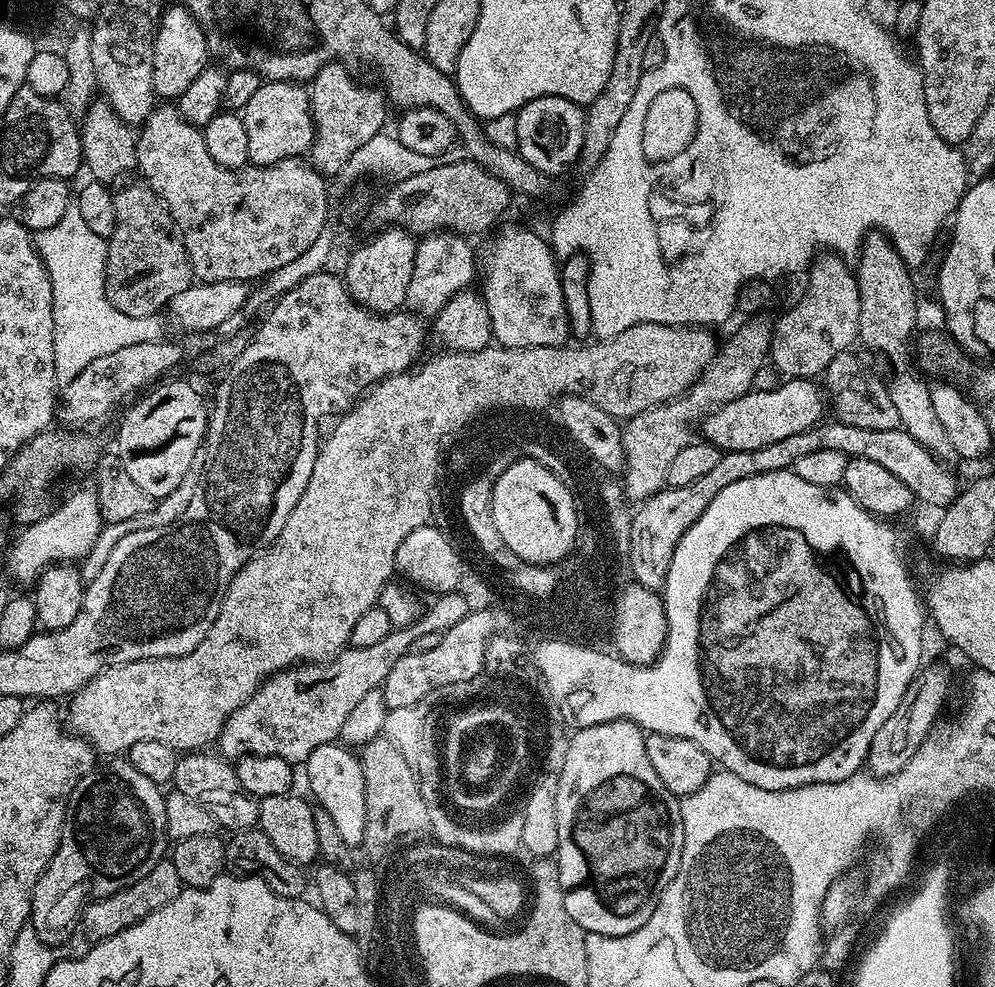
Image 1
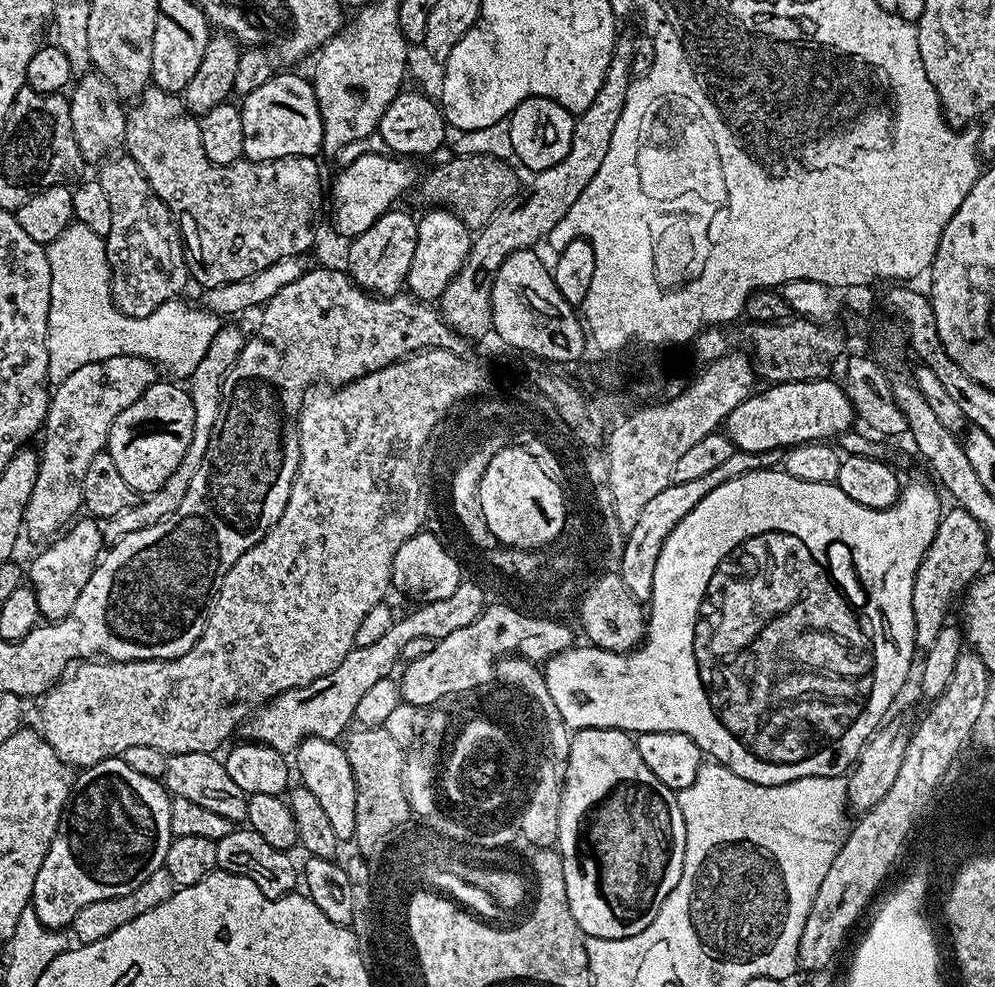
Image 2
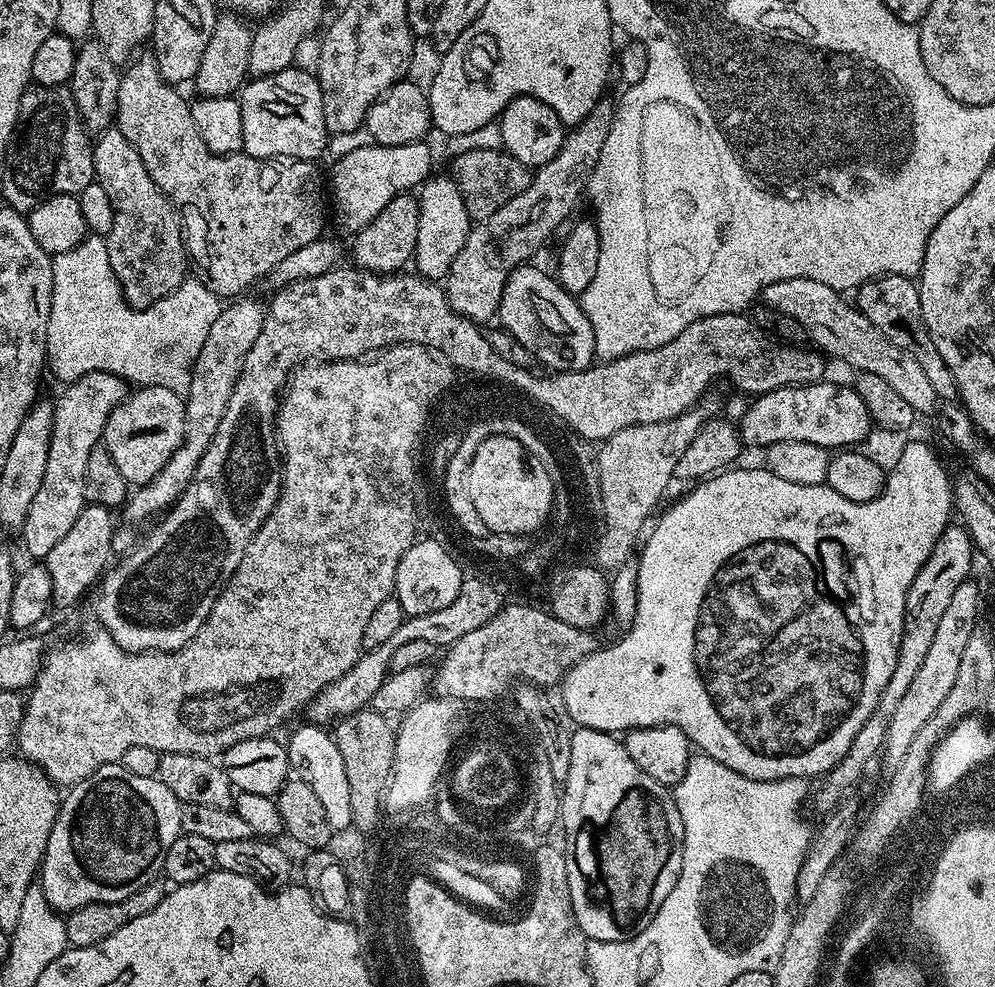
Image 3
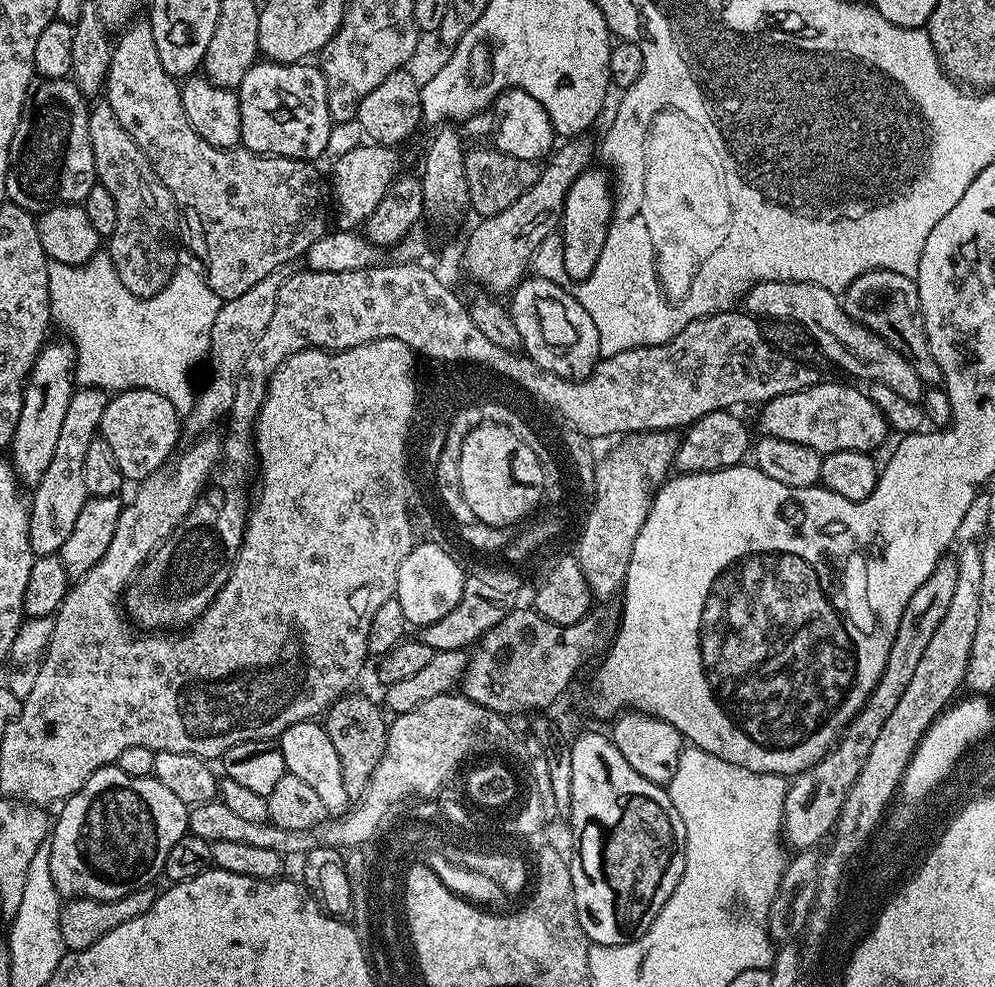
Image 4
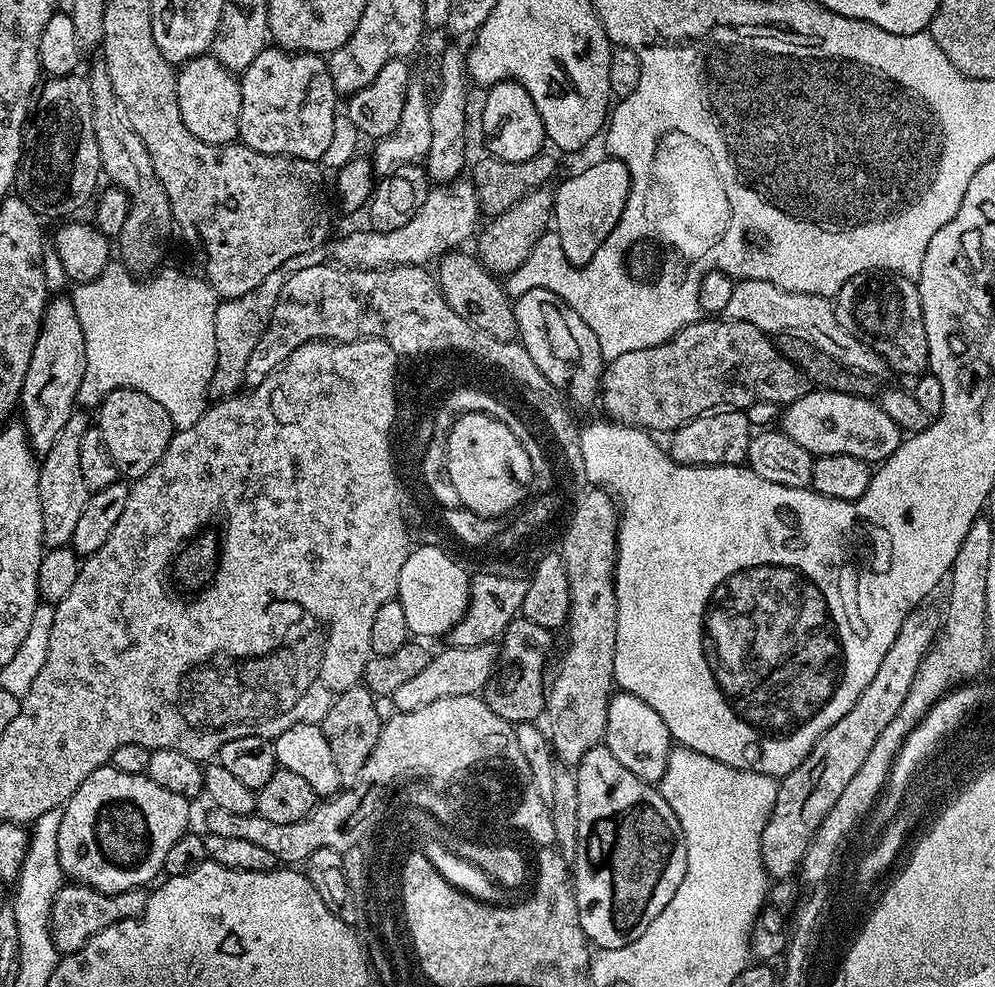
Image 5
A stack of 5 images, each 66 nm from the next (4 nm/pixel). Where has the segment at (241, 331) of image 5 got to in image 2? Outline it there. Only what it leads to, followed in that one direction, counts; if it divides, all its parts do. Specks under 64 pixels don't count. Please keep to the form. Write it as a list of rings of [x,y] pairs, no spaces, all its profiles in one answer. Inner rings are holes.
[[[222,326],[218,334],[214,334],[210,350],[206,350],[202,362],[198,362],[198,366],[192,371],[190,383],[187,385],[190,398],[194,402],[194,438],[190,440],[190,450],[186,450],[186,458],[182,458],[178,470],[167,479],[166,486],[162,486],[157,492],[147,493],[146,498],[141,499],[130,510],[124,510],[122,514],[103,521],[105,545],[116,544],[126,534],[134,534],[134,530],[146,530],[162,522],[167,516],[174,514],[178,506],[182,506],[182,498],[186,498],[186,490],[190,490],[190,482],[194,482],[194,474],[198,474],[204,461],[208,439],[212,437],[216,425],[220,422],[220,409],[224,406],[224,383],[229,370],[240,357],[240,351],[244,349],[245,339],[245,333],[242,334],[238,329],[228,326]]]

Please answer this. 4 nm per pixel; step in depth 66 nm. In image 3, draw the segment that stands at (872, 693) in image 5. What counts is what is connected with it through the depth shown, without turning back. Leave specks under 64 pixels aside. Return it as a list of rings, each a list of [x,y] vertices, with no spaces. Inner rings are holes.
[[[956,522],[949,523],[944,533],[938,538],[938,542],[934,542],[934,550],[930,550],[930,558],[926,558],[914,582],[910,582],[910,590],[906,594],[902,642],[898,646],[894,674],[890,674],[890,682],[886,682],[886,690],[882,690],[882,698],[878,698],[878,706],[874,706],[870,718],[866,718],[862,730],[854,734],[854,742],[850,742],[848,753],[835,764],[831,772],[827,773],[823,781],[825,782],[824,789],[820,792],[822,799],[831,799],[832,802],[840,800],[842,794],[854,789],[852,787],[859,782],[860,775],[863,774],[868,763],[875,756],[877,759],[881,755],[886,730],[890,726],[890,718],[894,718],[894,710],[902,703],[902,697],[905,696],[910,681],[918,675],[922,661],[925,660],[930,650],[942,614],[954,598],[954,590],[958,590],[958,586],[962,586],[962,582],[973,575],[972,556],[974,557],[973,541],[967,528]]]

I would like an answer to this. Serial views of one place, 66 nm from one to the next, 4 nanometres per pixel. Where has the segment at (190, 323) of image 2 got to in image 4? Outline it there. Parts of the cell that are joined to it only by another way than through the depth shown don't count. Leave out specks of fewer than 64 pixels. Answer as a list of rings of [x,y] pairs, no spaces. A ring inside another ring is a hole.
[[[101,250],[95,252],[94,255],[86,261],[85,264],[78,266],[66,266],[65,264],[49,263],[48,266],[48,311],[51,319],[61,328],[63,335],[71,340],[73,346],[76,347],[76,371],[74,380],[80,388],[103,388],[109,393],[125,392],[128,388],[145,388],[146,390],[154,390],[158,394],[162,394],[166,398],[170,398],[170,402],[175,406],[177,412],[186,414],[194,406],[196,401],[197,389],[192,388],[192,371],[196,367],[205,363],[208,356],[208,348],[212,345],[212,331],[214,330],[214,318],[218,318],[218,310],[222,303],[218,294],[214,294],[214,290],[210,290],[207,279],[199,271],[196,272],[192,268],[177,267],[175,274],[172,275],[172,281],[168,283],[161,292],[153,296],[135,296],[130,294],[130,290],[126,290],[126,286],[122,286],[122,278],[118,278],[118,270],[114,270],[114,262],[107,251]]]

